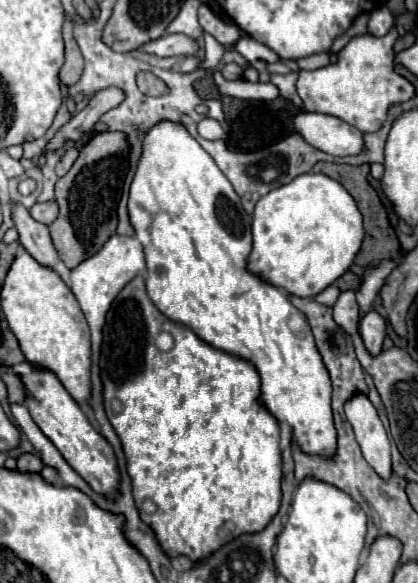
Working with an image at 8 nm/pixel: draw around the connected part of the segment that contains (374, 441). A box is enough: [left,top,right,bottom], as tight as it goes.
[345,393,391,479]

